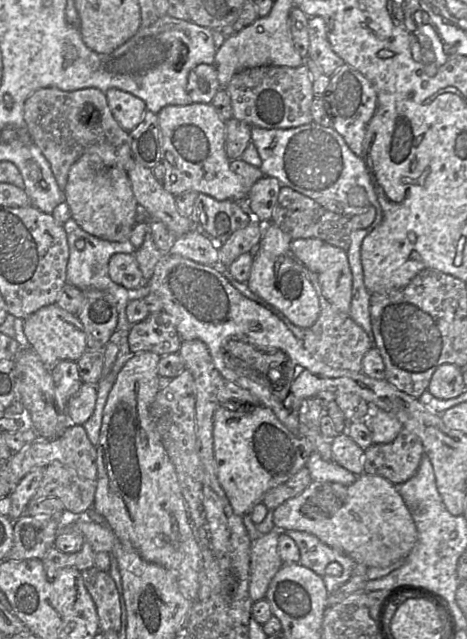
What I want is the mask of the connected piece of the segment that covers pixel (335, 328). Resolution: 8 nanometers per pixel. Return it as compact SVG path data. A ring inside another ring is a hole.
M307 270L307 273L317 291L320 313L315 323L305 329L303 346L314 358L330 366L355 372L362 371L363 357L374 346L371 337L352 319L350 314L340 312L324 297L318 276L310 270Z

